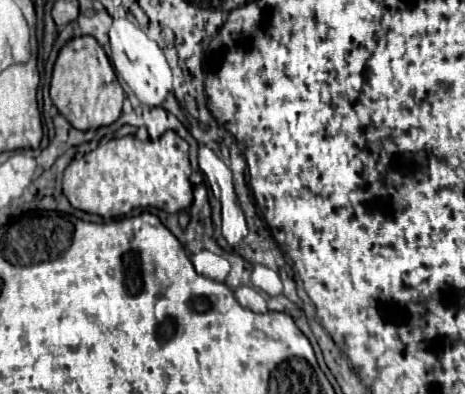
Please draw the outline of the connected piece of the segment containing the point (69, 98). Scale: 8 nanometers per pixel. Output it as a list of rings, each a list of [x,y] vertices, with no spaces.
[[[81,36],[69,40],[61,48],[51,78],[51,100],[77,130],[109,126],[119,118],[125,100],[123,88],[121,84],[117,84],[113,66],[97,40],[93,40],[91,36]]]

